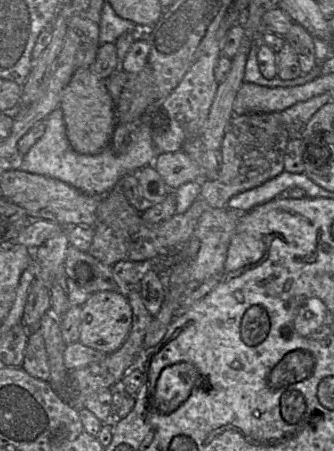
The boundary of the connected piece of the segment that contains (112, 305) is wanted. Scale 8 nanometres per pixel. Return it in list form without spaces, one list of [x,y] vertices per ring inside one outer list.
[[[99,291],[82,305],[79,341],[85,346],[110,354],[119,349],[132,326],[132,307],[121,291]]]

